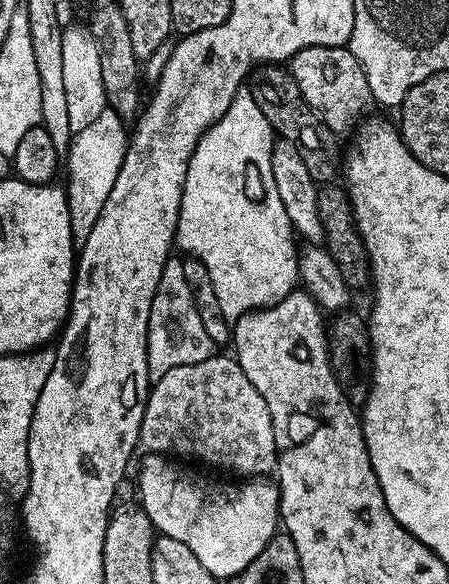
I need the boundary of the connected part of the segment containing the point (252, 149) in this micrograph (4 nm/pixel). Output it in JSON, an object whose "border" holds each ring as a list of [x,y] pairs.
{"border":[[[248,90],[239,91],[232,106],[198,139],[196,150],[188,162],[188,174],[182,187],[182,201],[178,215],[176,244],[186,254],[204,262],[208,278],[212,278],[212,290],[224,318],[236,322],[244,314],[270,308],[287,294],[299,287],[299,245],[294,245],[296,233],[288,214],[280,202],[280,194],[274,187],[267,187],[261,200],[253,200],[244,194],[245,172],[252,162],[265,161],[274,149],[276,133],[264,118],[264,110],[256,106],[254,96]]]}

